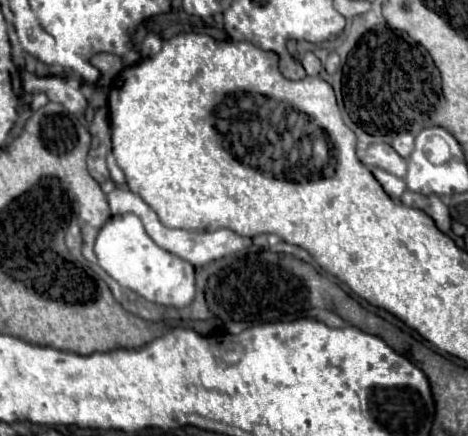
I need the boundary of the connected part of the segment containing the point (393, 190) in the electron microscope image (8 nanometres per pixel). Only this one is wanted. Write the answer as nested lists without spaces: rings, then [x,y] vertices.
[[[371,166],[369,170],[371,170],[373,176],[377,178],[377,182],[383,186],[383,190],[389,194],[389,198],[399,204],[399,198],[401,198],[401,194],[403,194],[405,188],[407,188],[405,182],[403,182],[403,178],[397,178],[397,176],[393,176],[393,174],[389,174],[389,172],[381,170],[381,168],[375,168],[375,166]]]

